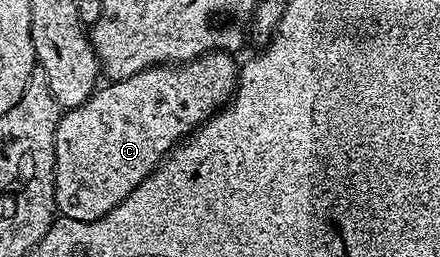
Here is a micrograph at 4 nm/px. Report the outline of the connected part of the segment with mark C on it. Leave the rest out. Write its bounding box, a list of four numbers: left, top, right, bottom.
[54,52,239,224]

